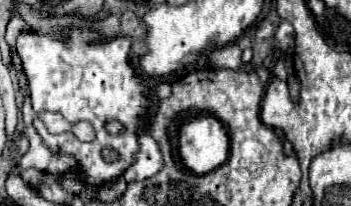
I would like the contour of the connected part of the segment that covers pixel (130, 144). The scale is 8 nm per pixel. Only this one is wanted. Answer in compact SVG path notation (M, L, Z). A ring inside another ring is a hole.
M67 27L61 29L59 33L37 33L37 31L23 31L17 37L17 53L23 61L23 71L27 75L29 81L29 93L31 93L31 103L33 103L33 111L39 115L41 111L53 111L63 115L69 123L77 123L77 121L89 121L95 127L95 145L83 145L79 139L75 139L73 133L59 133L53 135L47 131L45 123L35 117L33 127L35 131L41 135L45 147L51 153L65 153L71 155L77 161L77 167L81 171L81 175L85 177L85 181L89 185L107 185L111 181L117 181L133 163L135 163L135 155L139 151L139 129L143 125L143 117L145 113L155 105L153 97L149 95L149 89L145 87L143 79L137 75L137 71L133 69L131 61L129 61L129 53L133 47L133 41L129 37L115 37L115 39L103 39L99 35L97 29L87 29L87 27ZM107 119L117 119L127 127L127 135L121 137L111 137L105 129L103 123ZM103 147L113 147L119 153L119 163L105 163L101 159L101 149Z

